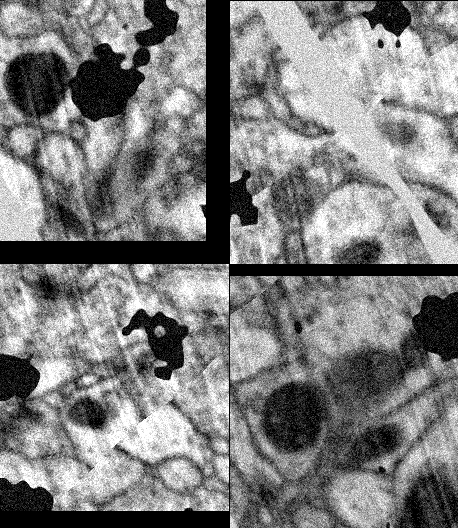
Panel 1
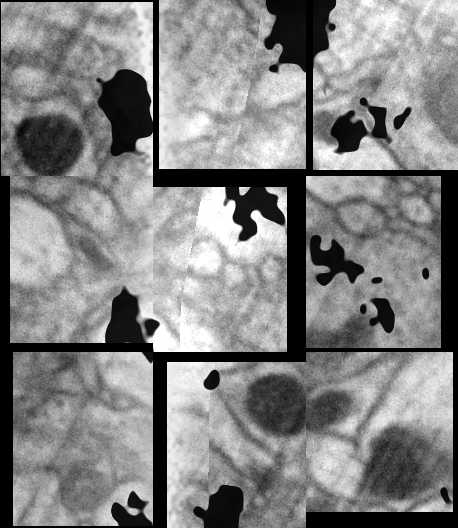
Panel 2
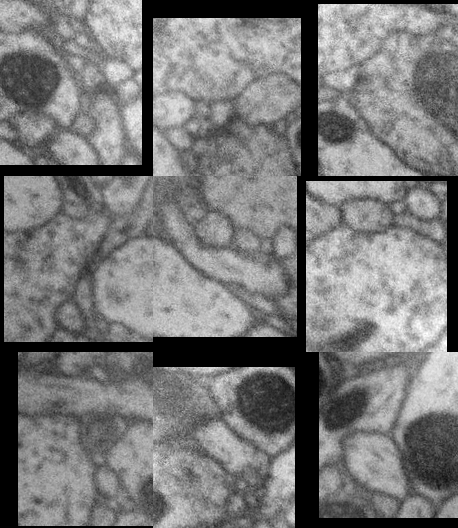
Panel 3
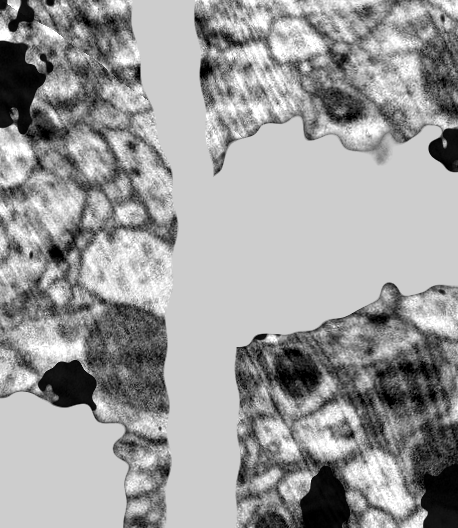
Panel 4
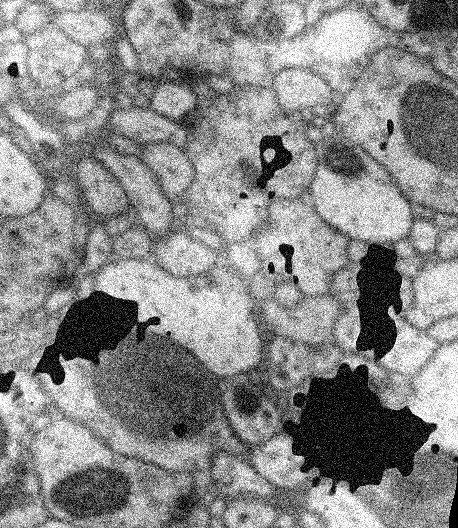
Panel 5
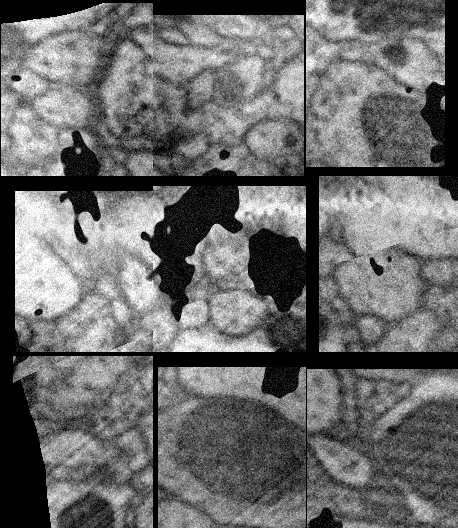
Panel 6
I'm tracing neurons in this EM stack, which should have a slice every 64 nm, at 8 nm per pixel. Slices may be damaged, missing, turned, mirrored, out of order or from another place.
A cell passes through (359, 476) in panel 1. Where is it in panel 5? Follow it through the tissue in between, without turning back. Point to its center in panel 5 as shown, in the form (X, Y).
(347, 517)

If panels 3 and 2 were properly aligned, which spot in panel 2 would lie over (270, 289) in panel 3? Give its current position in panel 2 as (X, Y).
(256, 322)

